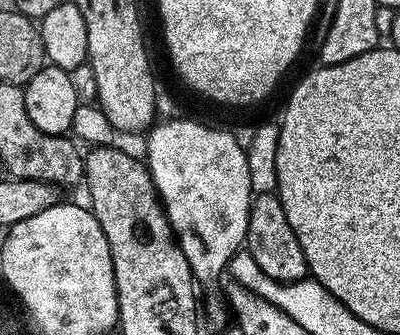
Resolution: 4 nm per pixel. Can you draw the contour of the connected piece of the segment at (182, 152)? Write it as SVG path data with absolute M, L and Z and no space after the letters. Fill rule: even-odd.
M166 118L148 132L143 143L143 159L154 181L157 198L164 207L193 278L202 285L215 282L221 271L223 275L228 268L235 252L242 250L248 227L249 207L255 194L251 187L248 157L243 143L229 131L220 131L217 127L208 127L205 123L181 118Z

